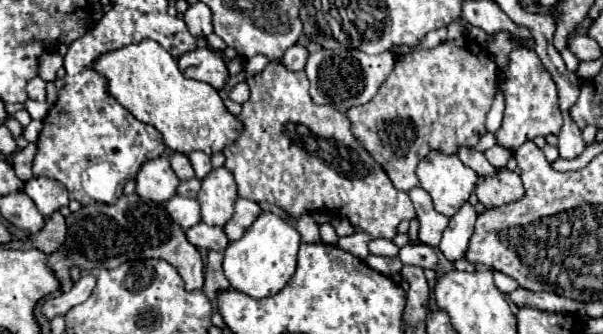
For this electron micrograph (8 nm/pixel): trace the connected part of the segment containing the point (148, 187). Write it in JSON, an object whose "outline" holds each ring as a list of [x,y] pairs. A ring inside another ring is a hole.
{"outline":[[[160,156],[144,164],[136,176],[136,194],[152,202],[168,202],[176,196],[178,176],[172,172],[168,156]]]}

